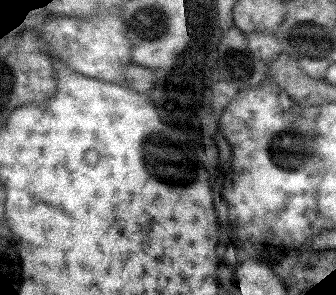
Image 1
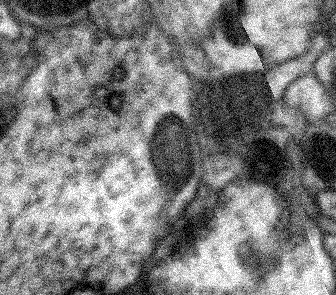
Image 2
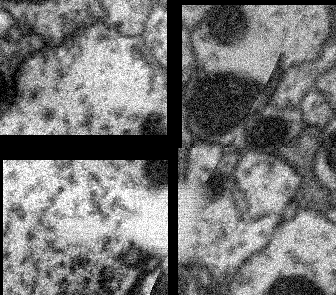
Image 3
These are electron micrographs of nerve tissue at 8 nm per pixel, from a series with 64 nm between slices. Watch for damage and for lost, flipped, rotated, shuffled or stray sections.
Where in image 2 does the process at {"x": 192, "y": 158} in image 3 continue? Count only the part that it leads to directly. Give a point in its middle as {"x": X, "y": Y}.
{"x": 217, "y": 173}

